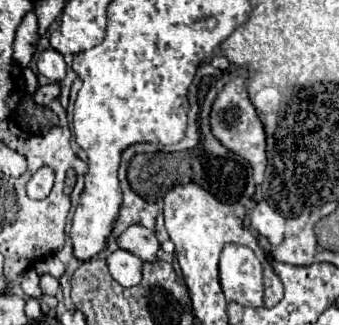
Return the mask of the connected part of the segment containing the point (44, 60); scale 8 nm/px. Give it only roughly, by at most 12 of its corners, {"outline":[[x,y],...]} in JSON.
{"outline":[[45,49],[37,71],[57,83],[65,79],[63,55]]}

